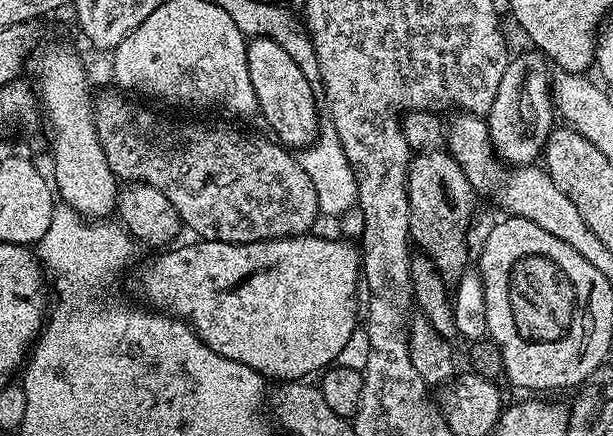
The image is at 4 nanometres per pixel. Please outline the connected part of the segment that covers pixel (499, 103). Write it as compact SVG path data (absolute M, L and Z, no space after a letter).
M528 51L510 59L507 70L503 70L503 82L499 82L499 94L495 94L487 114L493 151L509 166L534 163L542 155L555 124L550 65L540 52Z

